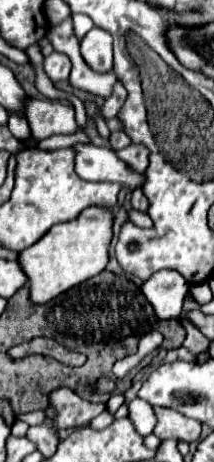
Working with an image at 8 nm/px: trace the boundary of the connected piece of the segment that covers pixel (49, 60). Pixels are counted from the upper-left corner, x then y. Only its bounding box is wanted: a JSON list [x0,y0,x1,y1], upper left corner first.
[45,53,71,83]

